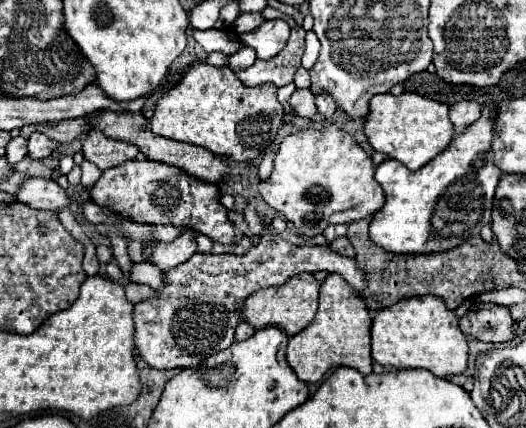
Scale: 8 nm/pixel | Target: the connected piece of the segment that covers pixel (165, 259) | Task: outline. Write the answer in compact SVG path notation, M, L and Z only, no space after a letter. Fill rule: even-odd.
M185 229L173 243L159 243L153 249L151 263L161 271L169 271L181 263L185 263L193 253L197 253L197 231Z

